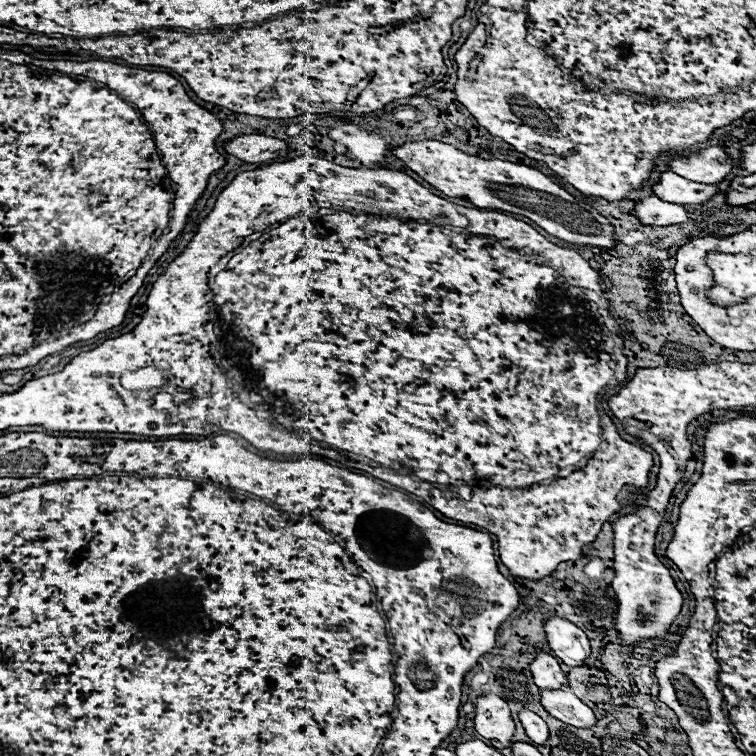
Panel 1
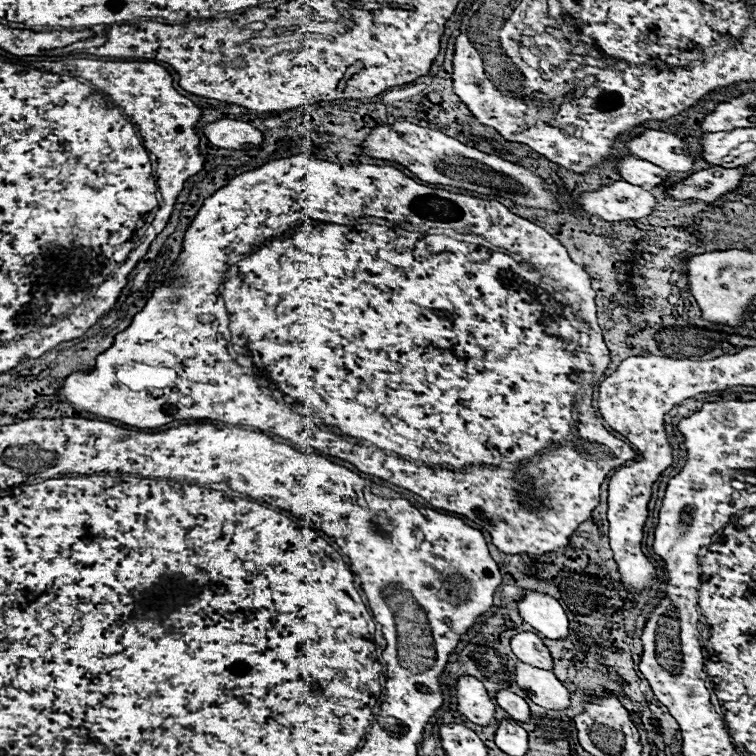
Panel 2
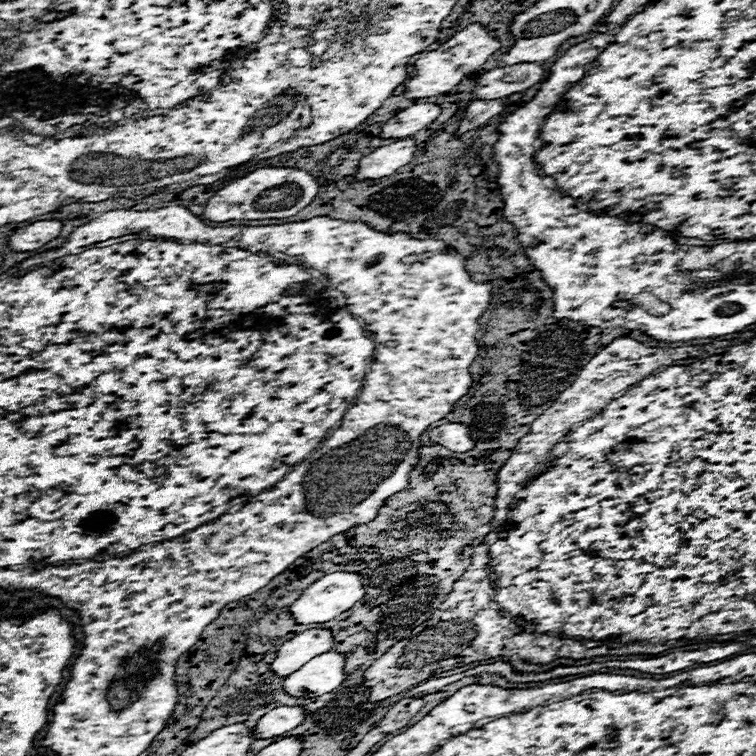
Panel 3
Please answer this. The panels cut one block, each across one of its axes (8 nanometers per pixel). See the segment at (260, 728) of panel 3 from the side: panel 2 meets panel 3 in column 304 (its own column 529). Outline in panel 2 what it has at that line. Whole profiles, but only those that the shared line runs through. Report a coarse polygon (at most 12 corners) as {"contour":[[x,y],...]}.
{"contour":[[498,690],[496,702],[516,722],[530,718],[524,698]]}

